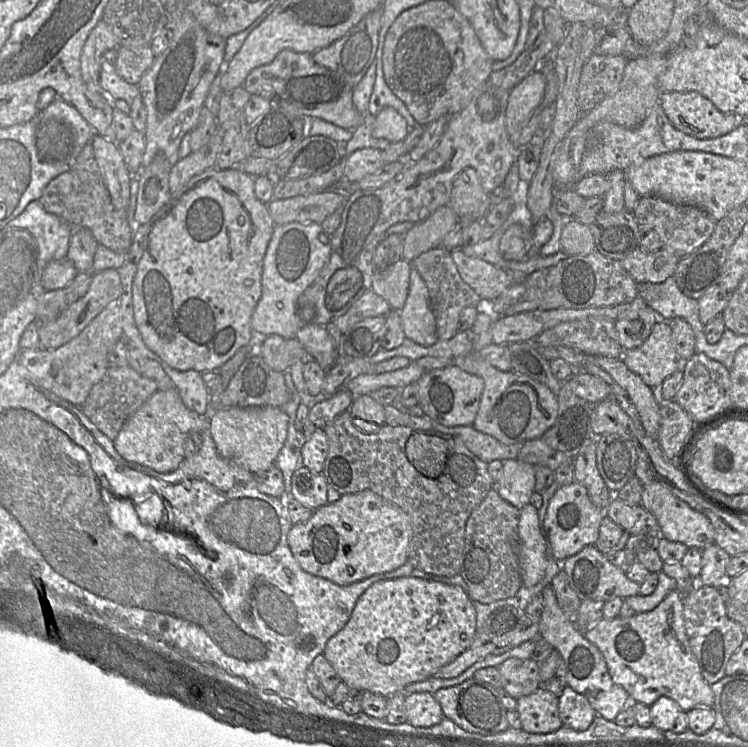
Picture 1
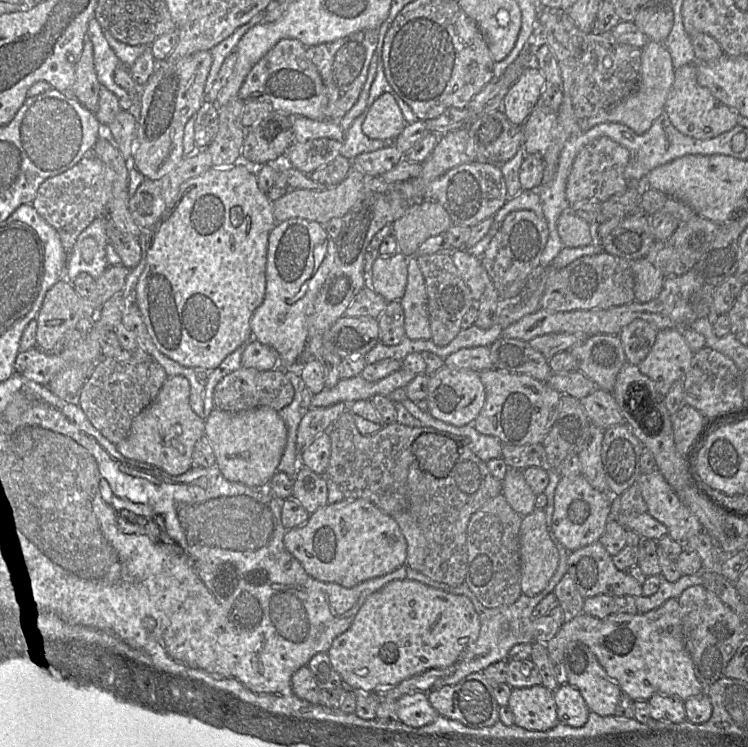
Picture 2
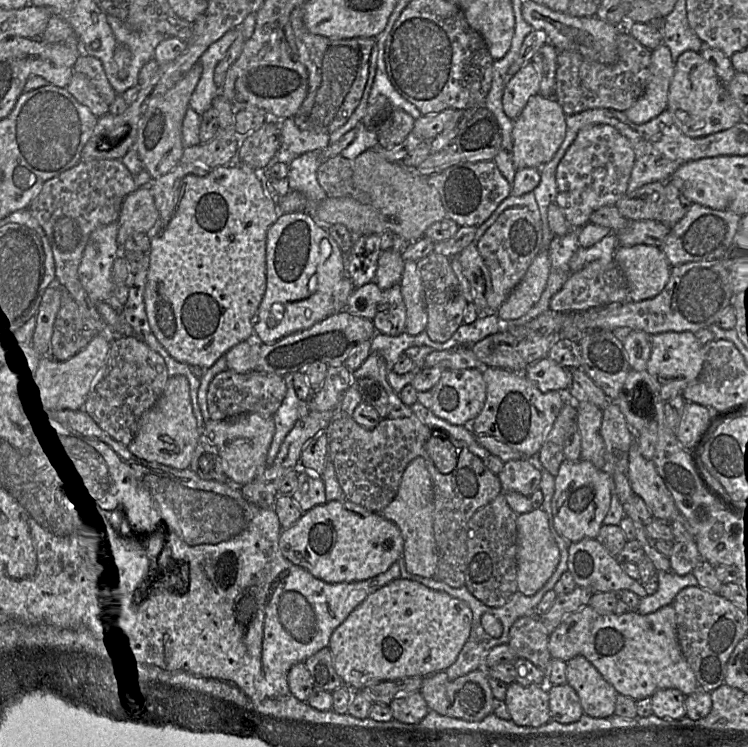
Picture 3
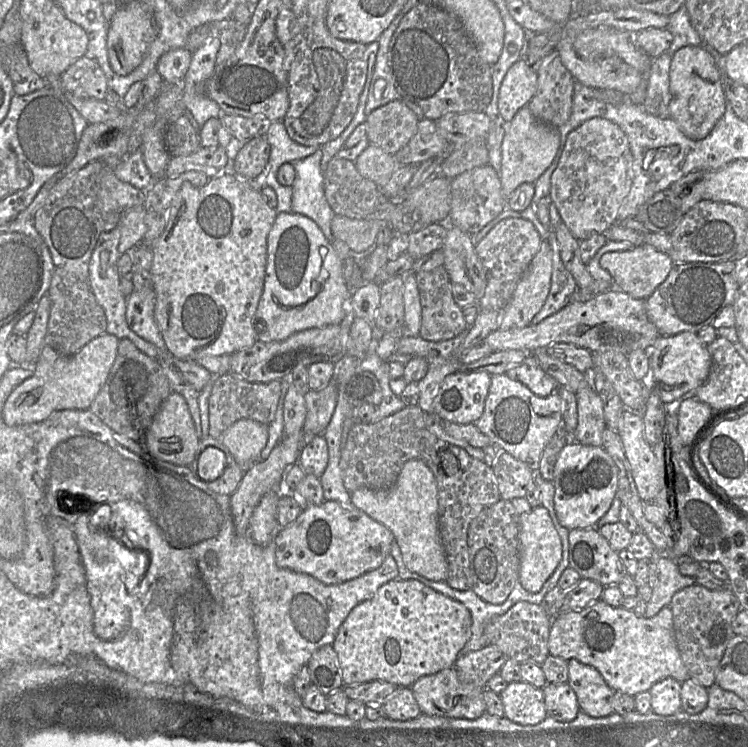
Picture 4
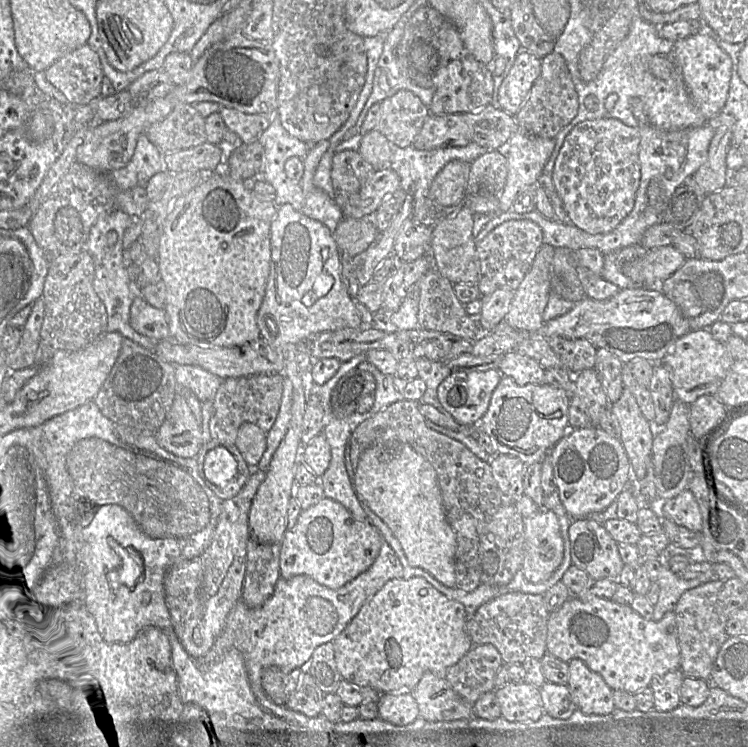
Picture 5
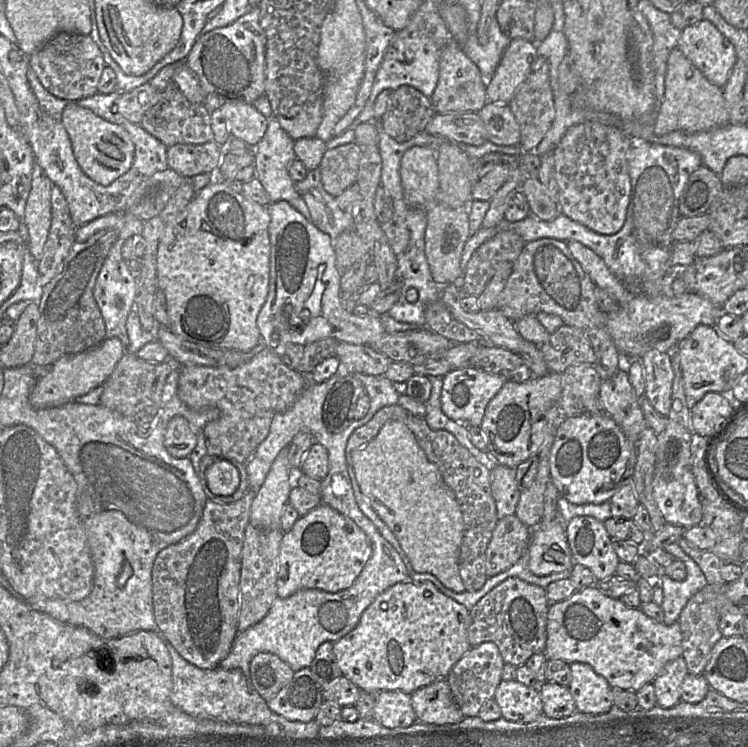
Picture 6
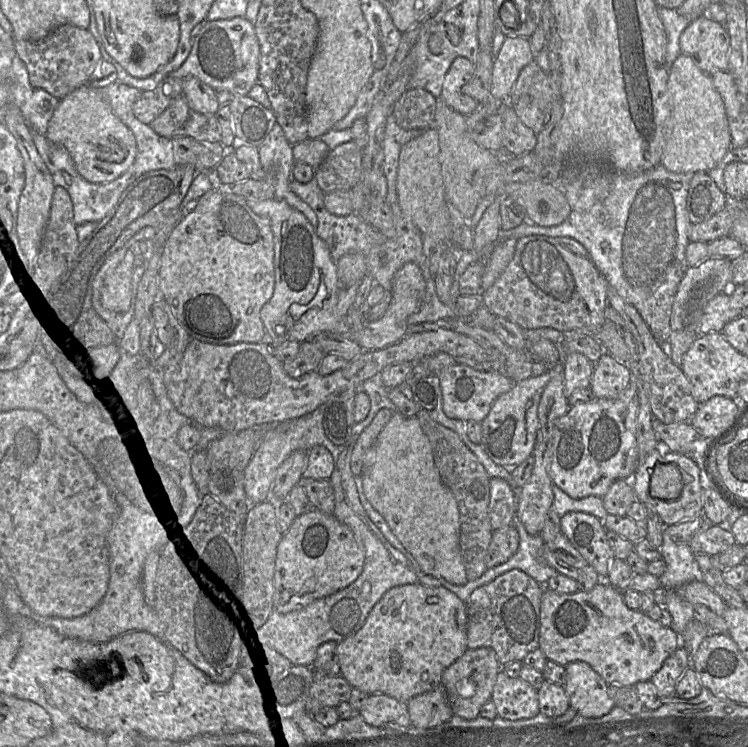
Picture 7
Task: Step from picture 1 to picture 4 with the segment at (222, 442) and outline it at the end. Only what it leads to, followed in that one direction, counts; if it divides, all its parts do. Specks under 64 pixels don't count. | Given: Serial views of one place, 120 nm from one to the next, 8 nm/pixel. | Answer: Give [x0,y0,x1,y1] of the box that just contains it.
[221,418,268,472]

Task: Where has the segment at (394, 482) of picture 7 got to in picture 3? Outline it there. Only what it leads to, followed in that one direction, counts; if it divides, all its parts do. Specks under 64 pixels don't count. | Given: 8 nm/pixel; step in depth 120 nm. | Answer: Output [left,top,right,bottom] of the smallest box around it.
[381,457,438,578]

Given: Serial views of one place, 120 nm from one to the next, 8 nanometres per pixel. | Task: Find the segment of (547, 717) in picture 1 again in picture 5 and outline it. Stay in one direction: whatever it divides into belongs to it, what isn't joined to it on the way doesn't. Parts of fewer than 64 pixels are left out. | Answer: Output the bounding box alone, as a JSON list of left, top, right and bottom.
[495,682,545,722]

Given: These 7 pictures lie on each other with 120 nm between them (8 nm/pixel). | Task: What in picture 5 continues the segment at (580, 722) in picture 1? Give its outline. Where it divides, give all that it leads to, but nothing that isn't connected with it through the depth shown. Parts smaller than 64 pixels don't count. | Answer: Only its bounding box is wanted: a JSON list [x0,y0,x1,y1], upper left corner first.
[540,681,576,718]

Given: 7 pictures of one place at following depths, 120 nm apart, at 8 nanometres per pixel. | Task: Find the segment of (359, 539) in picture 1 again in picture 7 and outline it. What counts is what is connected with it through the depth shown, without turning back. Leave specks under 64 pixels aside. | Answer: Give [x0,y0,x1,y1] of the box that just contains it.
[274,509,365,613]

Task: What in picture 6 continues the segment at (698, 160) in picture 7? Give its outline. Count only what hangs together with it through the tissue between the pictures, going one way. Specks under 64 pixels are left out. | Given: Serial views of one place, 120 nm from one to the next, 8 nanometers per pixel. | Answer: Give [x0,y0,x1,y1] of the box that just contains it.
[654,48,728,137]

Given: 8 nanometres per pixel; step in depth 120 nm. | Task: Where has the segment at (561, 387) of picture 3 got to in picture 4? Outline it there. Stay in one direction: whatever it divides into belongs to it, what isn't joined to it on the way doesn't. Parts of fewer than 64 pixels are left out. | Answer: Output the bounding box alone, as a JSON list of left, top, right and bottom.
[505,356,559,396]

